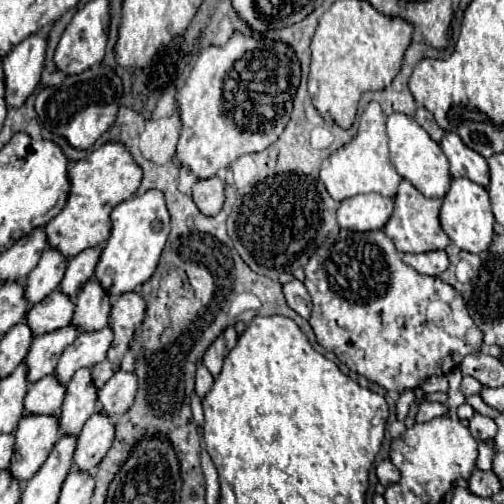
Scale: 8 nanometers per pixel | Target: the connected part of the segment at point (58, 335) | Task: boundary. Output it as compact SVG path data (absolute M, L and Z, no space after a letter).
M69 323L67 327L33 337L31 349L25 359L25 363L29 367L29 381L31 383L39 381L41 377L55 371L63 349L75 341L77 333L79 333L79 329L73 323Z

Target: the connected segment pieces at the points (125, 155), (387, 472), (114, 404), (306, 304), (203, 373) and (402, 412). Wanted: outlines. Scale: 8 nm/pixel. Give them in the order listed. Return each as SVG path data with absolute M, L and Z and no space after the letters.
M107 141L85 159L69 167L71 195L65 209L49 221L49 247L59 249L65 257L73 257L83 249L103 245L111 229L111 211L121 201L135 195L143 171L119 141Z
M385 459L385 461L381 461L377 465L377 477L379 477L379 483L383 483L385 487L389 487L389 485L393 485L393 483L399 481L401 473L399 473L399 469L389 459Z
M117 371L101 389L99 389L99 401L103 407L103 413L119 415L125 413L135 399L137 393L137 375L133 371Z
M295 279L295 281L287 283L287 285L283 285L283 293L285 293L287 305L289 305L293 311L297 311L301 317L309 319L313 303L311 303L311 297L309 297L305 285Z
M199 361L199 365L197 365L197 379L195 379L195 393L197 393L197 397L203 401L203 397L207 395L207 391L211 389L211 385L213 385L213 375L205 369L205 365Z
M407 389L407 391L403 391L401 395L399 395L399 399L397 399L397 419L399 421L403 421L405 417L407 417L407 413L409 413L409 407L411 407L411 403L413 403L413 389Z

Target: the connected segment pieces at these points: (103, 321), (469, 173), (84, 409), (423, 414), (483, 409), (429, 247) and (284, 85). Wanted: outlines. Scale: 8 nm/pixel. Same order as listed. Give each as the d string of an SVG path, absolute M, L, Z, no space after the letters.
M97 279L87 281L77 297L77 309L73 321L81 325L81 331L103 329L109 323L111 301L113 301L111 295L107 295L107 291L101 287Z
M445 133L441 149L449 159L453 177L467 177L483 187L489 185L487 161L473 149L469 149L455 133Z
M79 369L67 385L67 395L61 407L59 423L63 433L81 433L85 421L97 411L97 387L91 379L91 369Z
M423 401L419 411L417 411L417 417L415 421L417 423L423 423L423 421L431 421L435 417L441 417L441 415L447 415L449 413L449 407L445 403L429 403L429 401Z
M473 395L473 397L469 397L467 399L467 403L477 411L477 413L481 413L481 415L487 415L487 417L499 417L501 415L501 411L497 411L497 409L493 409L493 407L489 407L479 395Z
M401 181L395 197L393 217L385 225L385 235L395 243L395 247L401 253L427 253L435 249L447 249L451 241L439 223L441 205L443 205L441 199L427 199L409 181Z
M235 33L225 45L209 45L197 59L187 83L177 93L183 121L177 159L197 177L213 177L243 153L259 153L283 133L301 79L295 51L267 37Z

